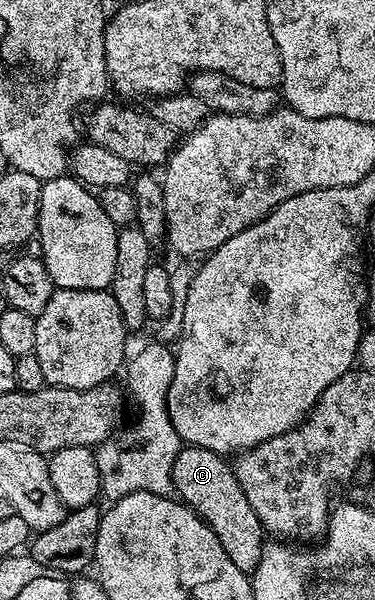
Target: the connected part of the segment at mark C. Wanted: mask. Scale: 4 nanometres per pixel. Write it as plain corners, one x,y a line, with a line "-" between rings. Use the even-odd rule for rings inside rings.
201,445
183,446
172,469
172,485
179,500
193,508
216,533
220,545
235,563
236,569
253,574
258,568
266,544
266,531
236,480
233,466
225,456

